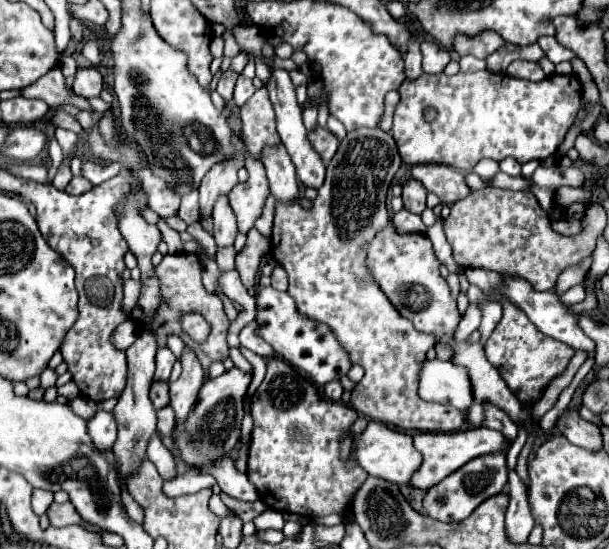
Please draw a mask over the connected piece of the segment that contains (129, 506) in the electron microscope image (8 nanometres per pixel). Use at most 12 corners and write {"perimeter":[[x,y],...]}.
{"perimeter":[[122,490],[122,504],[128,516],[138,524],[144,522],[144,510]]}

